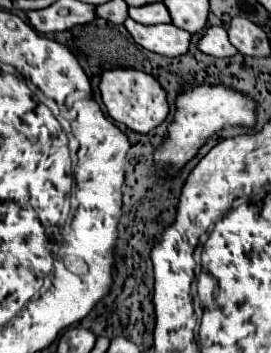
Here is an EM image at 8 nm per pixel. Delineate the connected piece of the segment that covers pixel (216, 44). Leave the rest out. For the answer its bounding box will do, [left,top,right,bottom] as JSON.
[198,27,238,57]

